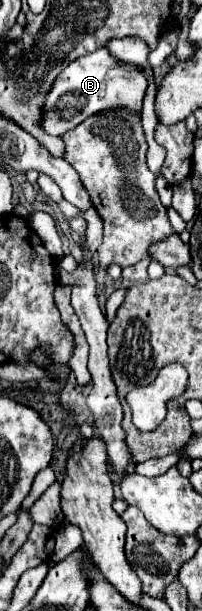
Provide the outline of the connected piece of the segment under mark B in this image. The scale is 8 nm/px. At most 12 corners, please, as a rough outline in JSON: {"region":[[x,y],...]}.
{"region":[[107,49],[71,61],[45,97],[61,137],[93,113],[141,111],[147,79]]}

